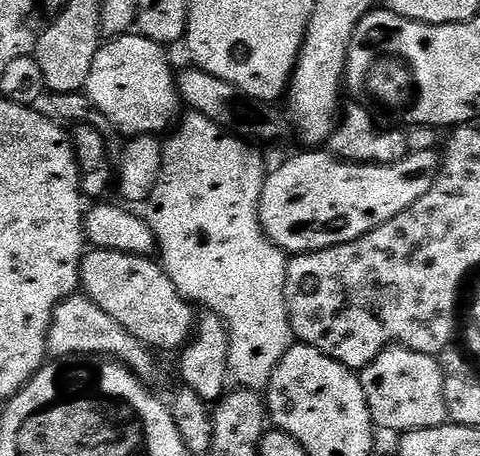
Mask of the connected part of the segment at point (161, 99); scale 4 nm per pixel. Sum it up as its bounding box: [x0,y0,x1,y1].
[85,34,181,137]

